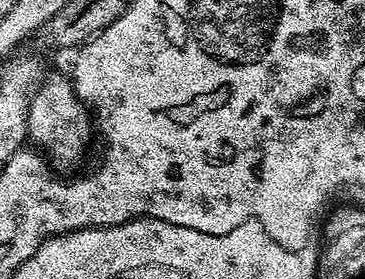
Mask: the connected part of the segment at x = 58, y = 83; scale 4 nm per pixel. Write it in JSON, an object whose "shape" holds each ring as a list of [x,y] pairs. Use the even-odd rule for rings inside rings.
{"shape":[[[61,74],[55,75],[54,78],[46,77],[37,87],[29,105],[27,124],[29,125],[28,141],[45,155],[49,165],[58,172],[76,171],[73,169],[84,160],[85,153],[89,150],[93,130],[95,134],[89,106],[79,97],[72,81]]]}

